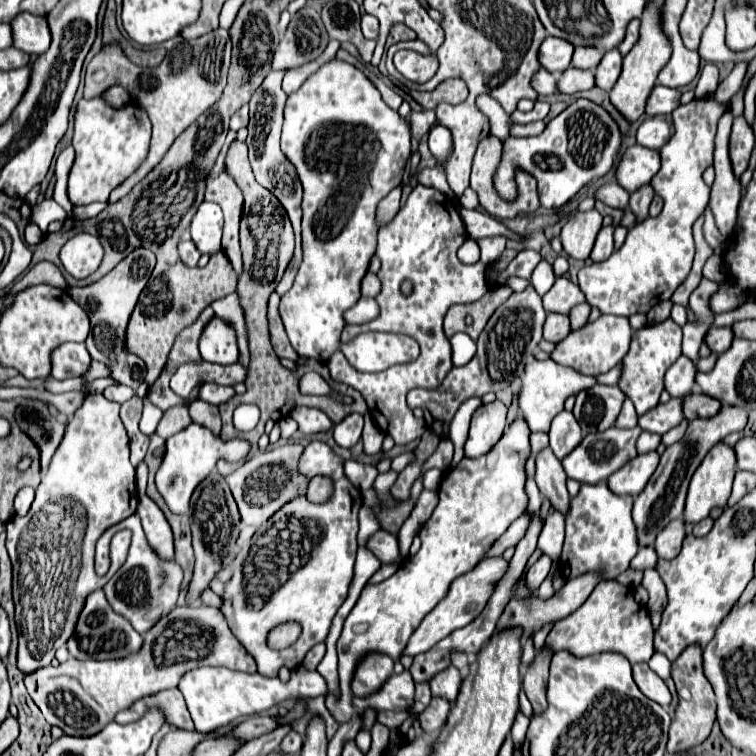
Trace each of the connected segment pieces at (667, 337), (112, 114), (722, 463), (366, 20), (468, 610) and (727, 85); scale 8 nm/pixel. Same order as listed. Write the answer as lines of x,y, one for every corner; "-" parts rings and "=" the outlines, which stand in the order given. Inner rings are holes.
665,319
661,323
633,331
631,349
623,359
619,389
633,401
637,415
643,415
657,405
659,395
663,391
663,375
677,361
679,355
681,355
681,327
673,319
=
103,95
81,99
75,109
73,147
75,163
69,173
69,199
73,205
107,201
109,193
129,179
149,155
151,121
147,111
131,99
125,107
113,107
=
717,443
707,453
707,457
697,467
697,471
695,471
695,475
691,479
687,501
685,501
685,511
683,511
683,521
695,525
695,523
707,519
709,513
711,513
711,509
725,507
727,505
727,499
731,495
733,475
735,475
735,455
733,455
733,449
727,447
727,445
723,445
723,443
=
363,15
363,19
361,19
361,29
363,29
363,35
365,35
367,39
377,39
377,35
379,35
379,21
377,21
377,17
373,17
373,15
=
489,557
483,559
473,571
469,571
467,575
461,575
461,579
453,581
453,587
449,591
449,597
445,597
425,619
423,623
417,627
417,631
411,635
409,639
409,647
405,647
405,655
419,655
429,651
433,645
437,645
441,639
445,639
451,631
469,625
473,619
477,619
477,615
481,615
481,611
485,609
489,597
495,591
497,581
507,573
509,563
503,557
=
747,61
735,63
733,71
719,83
719,87
717,87
717,91
713,93
713,97
719,99
719,101
729,101
731,95
733,95
733,91
739,91
739,89
741,89
741,83
743,83
743,79
745,79
745,75
747,75
747,65
749,65

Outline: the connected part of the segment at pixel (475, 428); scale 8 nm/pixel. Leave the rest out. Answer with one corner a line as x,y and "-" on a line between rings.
493,401
483,405
473,413
469,437
465,443
467,457
481,457
501,439
505,429
507,405
501,401

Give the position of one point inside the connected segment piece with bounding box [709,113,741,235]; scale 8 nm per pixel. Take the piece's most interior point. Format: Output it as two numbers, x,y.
726,191

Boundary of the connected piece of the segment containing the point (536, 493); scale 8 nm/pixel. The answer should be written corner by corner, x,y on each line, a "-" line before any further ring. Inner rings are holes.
527,477
527,491
529,491
529,507
527,507
527,511
537,513
541,503
543,503
543,495
541,495
537,483
535,483
535,477

